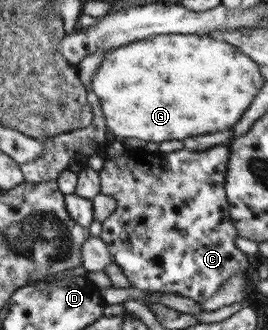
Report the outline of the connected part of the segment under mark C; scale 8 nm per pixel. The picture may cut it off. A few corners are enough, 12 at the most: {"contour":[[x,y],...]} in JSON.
{"contour":[[229,145],[104,158],[130,286],[202,302],[247,272]]}

